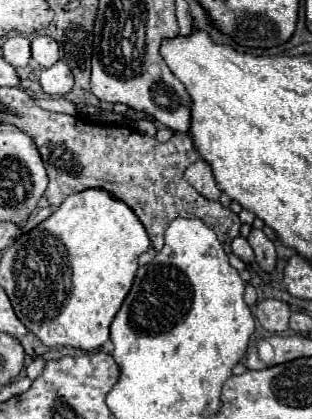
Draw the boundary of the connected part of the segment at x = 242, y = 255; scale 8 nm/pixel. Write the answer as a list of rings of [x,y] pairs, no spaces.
[[[237,237],[237,239],[231,243],[231,249],[233,249],[233,253],[235,253],[241,261],[245,261],[245,263],[251,263],[251,261],[253,261],[253,249],[251,249],[251,245],[249,245],[249,241],[247,241],[245,237]]]

